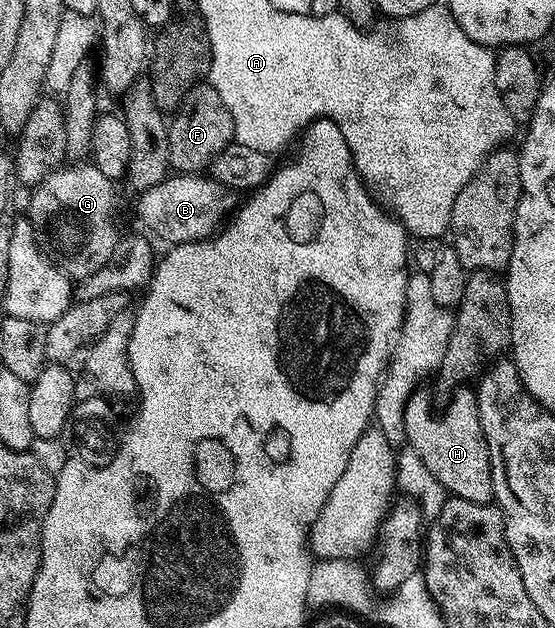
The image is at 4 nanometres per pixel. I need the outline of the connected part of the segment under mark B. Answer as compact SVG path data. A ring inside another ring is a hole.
M178 173L155 184L150 190L140 191L141 218L159 237L166 238L166 243L198 242L212 238L234 213L239 202L238 195L212 176L201 177L205 176Z

